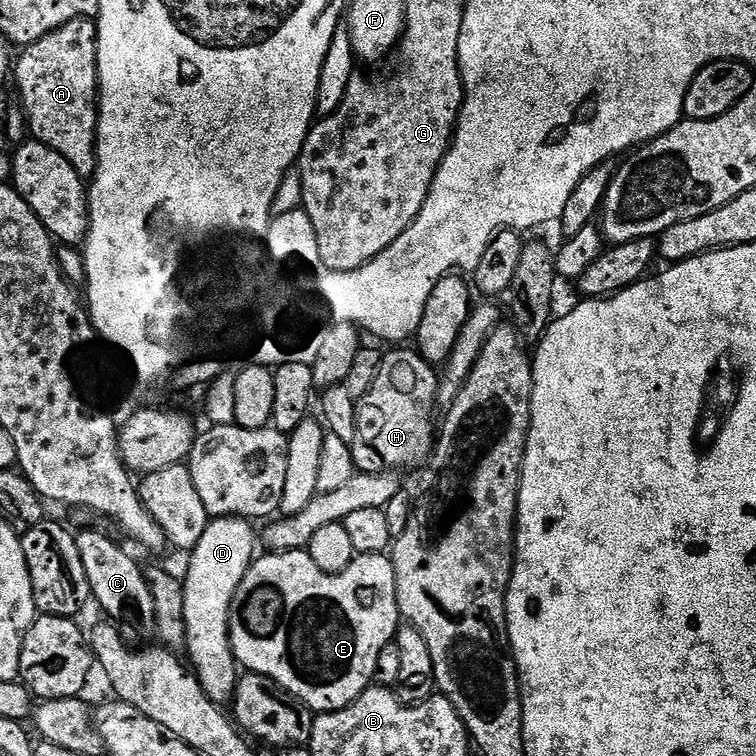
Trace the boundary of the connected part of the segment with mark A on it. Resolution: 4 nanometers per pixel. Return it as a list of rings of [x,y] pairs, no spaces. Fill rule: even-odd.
[[[83,16],[58,26],[50,34],[38,38],[38,42],[27,45],[19,53],[14,64],[14,88],[20,91],[20,104],[31,139],[58,150],[70,166],[86,182],[91,181],[96,172],[96,131],[100,113],[100,79],[98,78],[98,46],[96,45],[96,21]]]

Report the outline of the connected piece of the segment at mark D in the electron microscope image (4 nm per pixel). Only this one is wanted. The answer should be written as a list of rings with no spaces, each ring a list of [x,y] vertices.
[[[218,516],[209,519],[206,534],[190,550],[184,585],[184,635],[187,663],[196,673],[202,690],[215,704],[228,706],[236,695],[238,665],[230,642],[230,614],[234,594],[257,555],[258,532],[242,516]]]

